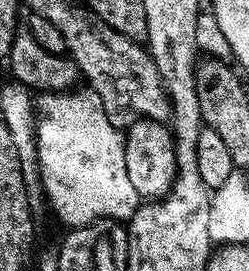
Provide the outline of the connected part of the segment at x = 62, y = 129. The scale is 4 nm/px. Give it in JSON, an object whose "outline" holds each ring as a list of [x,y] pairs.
{"outline":[[[78,92],[61,94],[39,93],[36,98],[36,125],[40,172],[45,177],[43,190],[53,217],[62,217],[66,228],[73,224],[93,222],[96,216],[120,216],[124,206],[133,207],[136,195],[132,180],[128,180],[124,168],[125,137],[119,127],[113,126],[108,112],[102,109],[100,96],[86,92],[81,98]]]}

